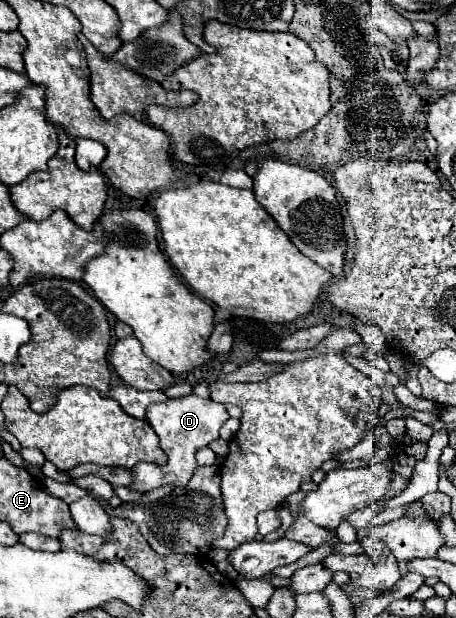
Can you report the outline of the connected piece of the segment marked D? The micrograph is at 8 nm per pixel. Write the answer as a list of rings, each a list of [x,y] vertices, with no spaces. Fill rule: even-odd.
[[[195,394],[183,396],[183,398],[169,398],[161,404],[151,404],[147,408],[147,422],[161,440],[161,448],[167,454],[167,464],[155,466],[155,464],[139,462],[135,468],[131,468],[133,482],[129,484],[129,488],[135,492],[141,492],[141,494],[145,494],[153,488],[161,488],[161,486],[183,488],[199,466],[195,452],[201,450],[203,446],[209,446],[213,440],[219,438],[219,428],[223,426],[223,422],[227,418],[229,418],[229,414],[223,404],[217,404],[211,398],[209,400],[199,398]]]

